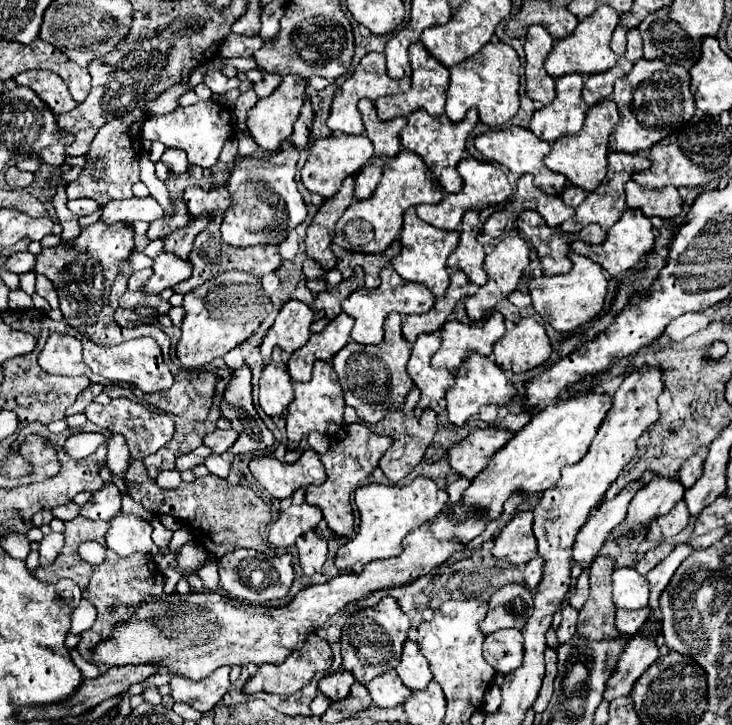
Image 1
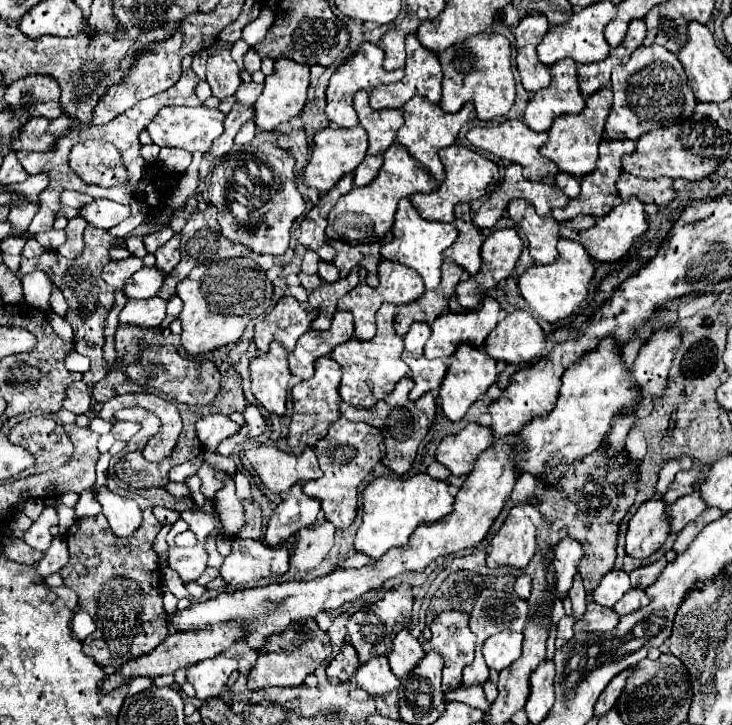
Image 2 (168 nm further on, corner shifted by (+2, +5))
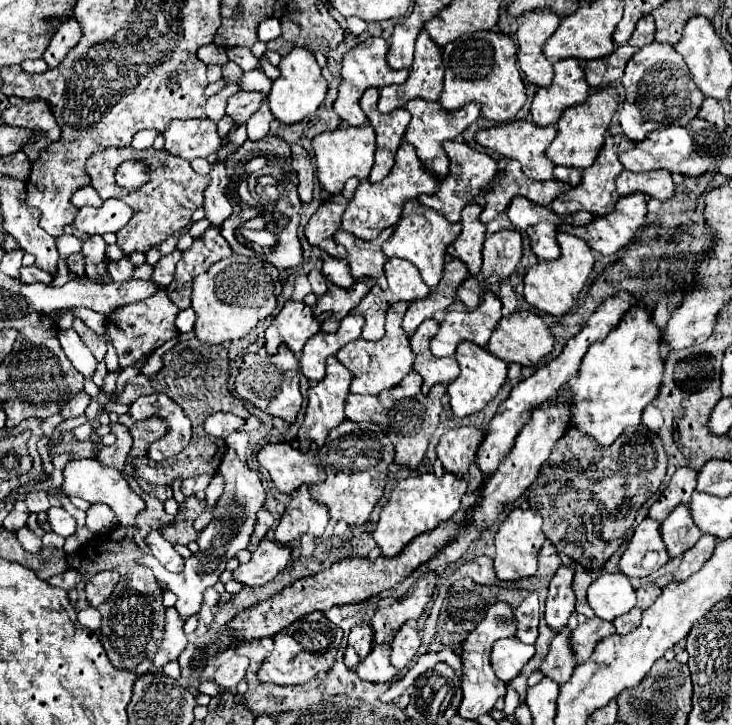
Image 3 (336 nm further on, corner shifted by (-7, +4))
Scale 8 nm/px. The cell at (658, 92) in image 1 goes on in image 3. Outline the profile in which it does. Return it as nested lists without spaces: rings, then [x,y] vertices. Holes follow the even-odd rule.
[[[660,42],[648,44],[628,60],[622,76],[622,86],[626,98],[618,118],[624,136],[630,140],[644,140],[646,134],[652,130],[670,124],[682,126],[690,122],[698,114],[704,102],[704,96],[694,84],[684,58],[670,44],[660,44]]]

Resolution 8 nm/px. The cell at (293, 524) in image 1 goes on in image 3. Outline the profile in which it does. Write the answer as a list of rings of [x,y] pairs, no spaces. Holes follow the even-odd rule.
[[[302,484],[302,488],[296,490],[288,508],[284,510],[284,514],[280,518],[280,524],[274,532],[274,538],[280,544],[288,544],[302,534],[322,536],[328,520],[330,520],[328,508],[324,504],[316,502],[310,496],[308,486]]]

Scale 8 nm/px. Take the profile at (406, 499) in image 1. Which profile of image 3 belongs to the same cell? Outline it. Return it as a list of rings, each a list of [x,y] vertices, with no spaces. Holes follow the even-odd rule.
[[[450,472],[444,474],[442,478],[434,474],[422,474],[422,476],[400,480],[398,486],[390,492],[390,498],[380,512],[378,526],[372,534],[378,548],[382,550],[382,556],[386,558],[398,556],[410,540],[450,520],[460,510],[460,500],[464,494],[466,494],[466,480]]]

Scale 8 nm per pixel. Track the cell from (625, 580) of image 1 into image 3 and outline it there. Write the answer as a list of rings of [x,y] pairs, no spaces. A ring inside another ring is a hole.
[[[600,574],[588,588],[588,604],[596,616],[614,620],[636,606],[636,592],[624,574]]]

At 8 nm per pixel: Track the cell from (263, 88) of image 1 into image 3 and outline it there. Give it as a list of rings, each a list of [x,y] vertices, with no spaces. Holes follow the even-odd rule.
[[[236,92],[234,96],[228,98],[228,106],[226,106],[226,114],[232,116],[238,124],[246,124],[252,114],[260,108],[260,104],[264,102],[266,94],[262,92]]]

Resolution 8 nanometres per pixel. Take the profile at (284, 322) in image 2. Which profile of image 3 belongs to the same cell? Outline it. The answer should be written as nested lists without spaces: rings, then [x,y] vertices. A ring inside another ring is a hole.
[[[288,300],[280,314],[272,320],[266,330],[266,352],[274,354],[280,344],[286,344],[294,354],[298,354],[306,340],[320,330],[320,322],[312,308],[304,302]]]

